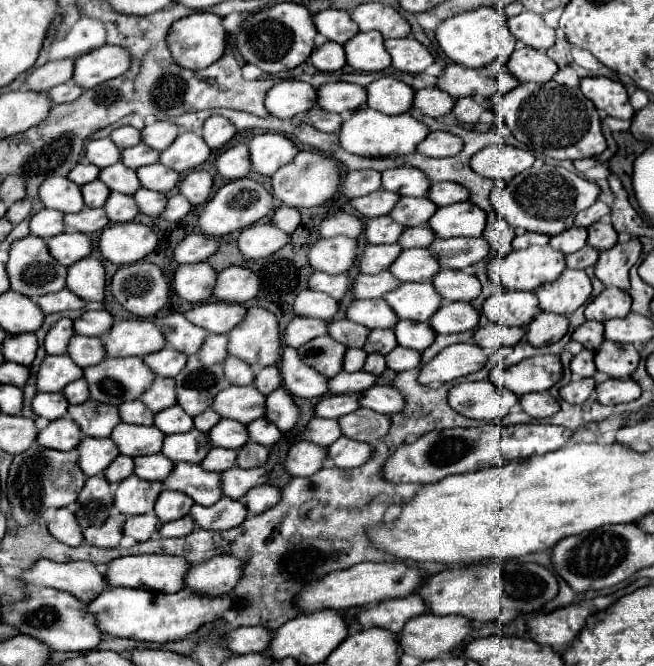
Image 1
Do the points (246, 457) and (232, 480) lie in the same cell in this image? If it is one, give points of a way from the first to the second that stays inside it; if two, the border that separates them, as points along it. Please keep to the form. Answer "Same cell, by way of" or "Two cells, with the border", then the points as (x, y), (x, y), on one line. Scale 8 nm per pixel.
Two cells, with the border (237, 466), (242, 467), (243, 469), (255, 469), (255, 467), (265, 466)

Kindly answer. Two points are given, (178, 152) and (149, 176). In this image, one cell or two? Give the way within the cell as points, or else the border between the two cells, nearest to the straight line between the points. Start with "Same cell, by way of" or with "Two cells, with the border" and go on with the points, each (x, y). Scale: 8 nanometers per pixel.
Two cells, with the border (158, 162), (165, 165), (166, 168), (173, 169), (173, 171), (176, 171), (178, 174), (182, 176)

